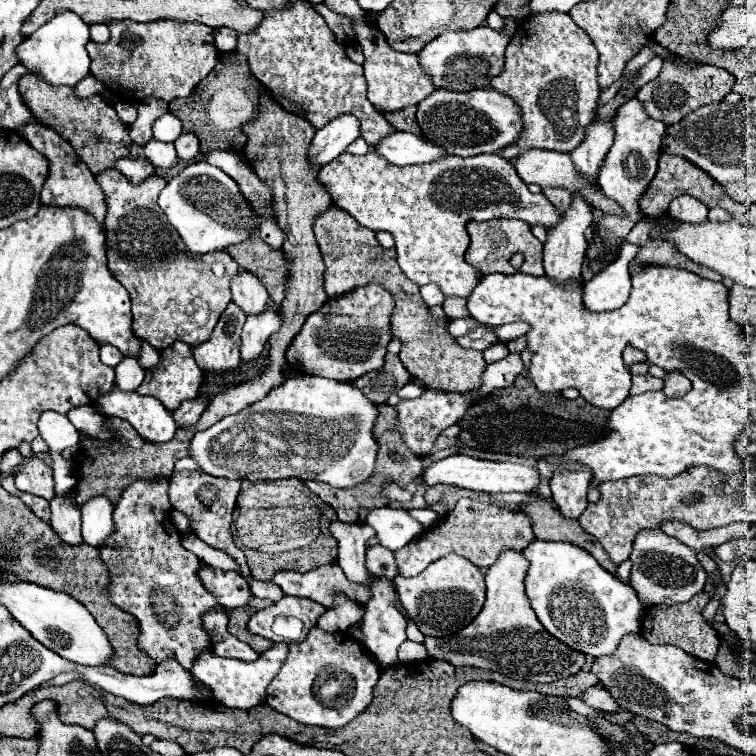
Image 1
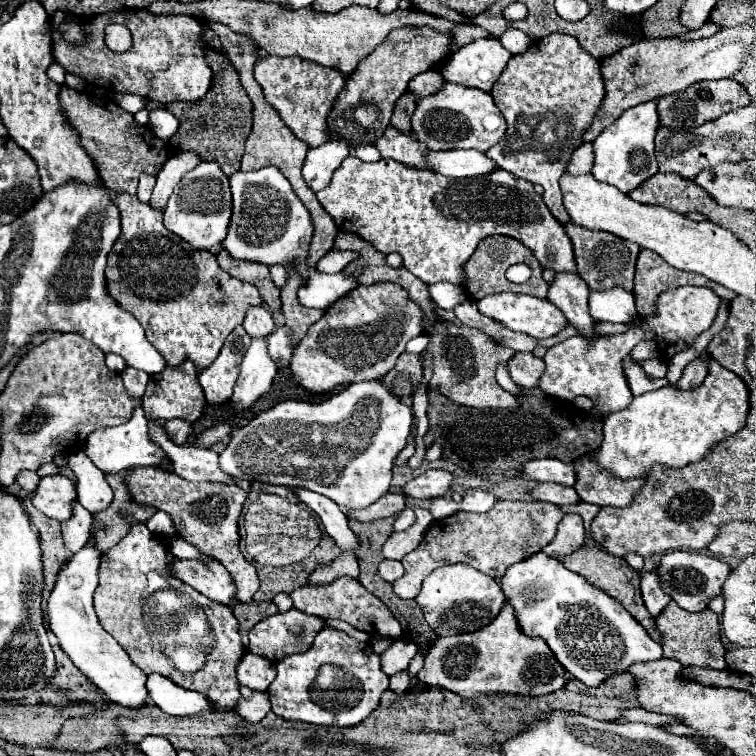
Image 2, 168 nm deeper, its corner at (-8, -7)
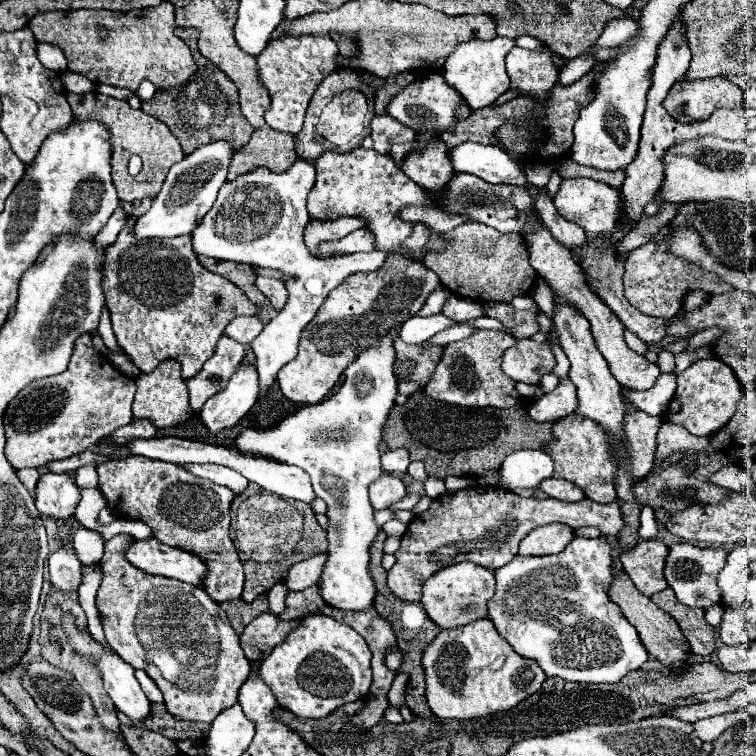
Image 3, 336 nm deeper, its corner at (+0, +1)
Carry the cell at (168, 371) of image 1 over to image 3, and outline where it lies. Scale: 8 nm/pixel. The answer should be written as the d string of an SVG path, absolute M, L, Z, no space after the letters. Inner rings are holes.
M165 360L149 374L137 376L137 394L133 404L133 418L149 418L159 428L165 426L177 426L191 418L193 410L189 404L189 390L181 376L181 364L177 360Z

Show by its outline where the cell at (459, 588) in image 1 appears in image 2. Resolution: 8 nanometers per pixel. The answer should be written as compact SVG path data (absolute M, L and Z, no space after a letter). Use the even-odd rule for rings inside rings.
M449 564L437 568L423 580L423 588L415 598L425 614L425 620L437 636L455 636L475 632L495 620L505 604L505 596L495 578L481 574L479 570L465 564Z

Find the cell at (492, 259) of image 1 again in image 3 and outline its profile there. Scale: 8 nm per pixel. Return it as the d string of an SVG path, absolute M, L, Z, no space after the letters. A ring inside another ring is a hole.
M465 222L447 232L447 240L449 246L443 252L429 252L425 266L435 270L441 284L455 290L453 294L483 302L511 302L515 296L531 290L537 272L527 262L529 254L521 236L501 234L489 226Z

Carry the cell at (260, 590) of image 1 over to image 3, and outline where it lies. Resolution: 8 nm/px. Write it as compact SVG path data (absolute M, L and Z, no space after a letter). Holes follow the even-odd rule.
M281 582L281 584L275 584L267 598L269 598L269 606L271 606L271 612L273 614L283 614L287 610L287 604L285 604L285 596L287 596L287 586Z

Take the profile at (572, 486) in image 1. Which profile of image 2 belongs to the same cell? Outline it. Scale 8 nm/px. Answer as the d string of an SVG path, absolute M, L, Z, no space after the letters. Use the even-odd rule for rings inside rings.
M565 514L563 520L559 522L555 538L541 548L543 554L551 558L561 558L585 544L585 528L583 528L583 518L577 514Z

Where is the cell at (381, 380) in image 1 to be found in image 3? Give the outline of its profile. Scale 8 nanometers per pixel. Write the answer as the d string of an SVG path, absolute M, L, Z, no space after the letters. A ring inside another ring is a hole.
M399 338L393 342L397 360L395 360L395 376L399 384L399 392L405 396L411 396L417 390L423 390L431 374L435 372L435 366L441 360L441 346L407 346Z

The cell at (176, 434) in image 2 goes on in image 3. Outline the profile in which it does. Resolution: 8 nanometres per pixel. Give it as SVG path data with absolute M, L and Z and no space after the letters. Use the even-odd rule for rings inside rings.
M141 418L115 430L109 438L115 438L119 440L119 444L125 444L127 440L133 440L133 438L153 438L153 436L157 436L157 426L151 424L151 420Z

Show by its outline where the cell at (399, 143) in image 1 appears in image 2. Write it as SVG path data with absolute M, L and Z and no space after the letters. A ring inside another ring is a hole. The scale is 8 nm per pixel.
M449 150L449 152L427 152L429 168L451 178L485 176L495 172L499 166L483 152L475 150Z

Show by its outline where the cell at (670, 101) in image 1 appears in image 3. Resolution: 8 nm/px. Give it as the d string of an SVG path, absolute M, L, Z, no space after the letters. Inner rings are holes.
M705 78L705 80L679 80L671 94L667 94L665 110L685 122L709 118L715 108L735 108L743 102L743 90L729 78Z

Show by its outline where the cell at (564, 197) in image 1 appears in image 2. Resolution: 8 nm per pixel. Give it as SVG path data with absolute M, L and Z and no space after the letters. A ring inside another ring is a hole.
M569 222L565 226L565 232L571 238L573 248L575 248L577 270L591 290L609 290L609 288L621 286L621 288L633 292L635 262L637 262L637 254L641 250L635 242L623 240L623 238L607 234L607 232L591 232L591 230L581 228L573 222Z

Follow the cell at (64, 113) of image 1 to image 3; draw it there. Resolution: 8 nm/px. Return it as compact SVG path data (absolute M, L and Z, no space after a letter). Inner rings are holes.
M89 92L83 96L77 94L67 94L67 102L73 110L75 120L97 120L109 128L109 142L113 146L111 152L111 176L113 176L113 186L117 188L117 196L123 202L133 202L133 200L143 200L145 196L157 196L159 188L171 168L171 164L179 162L185 154L181 152L179 140L171 134L171 130L157 118L145 114L143 110L133 110L125 100L115 100L111 96L97 96L97 92ZM131 154L139 154L143 158L143 168L137 176L131 176L127 170L127 162Z

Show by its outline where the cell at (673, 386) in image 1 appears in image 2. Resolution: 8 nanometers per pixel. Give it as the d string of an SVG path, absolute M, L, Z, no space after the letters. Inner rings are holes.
M701 356L701 358L695 358L691 364L687 364L687 368L683 370L683 376L677 382L677 386L681 390L691 390L697 384L701 384L705 376L707 376L707 362L705 362L705 356Z

